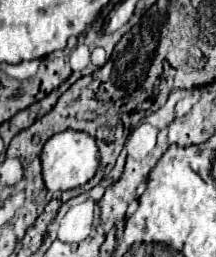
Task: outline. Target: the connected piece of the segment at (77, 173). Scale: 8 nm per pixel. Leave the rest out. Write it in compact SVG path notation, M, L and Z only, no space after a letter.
M62 131L52 135L42 153L40 153L40 161L42 161L42 177L44 177L44 185L48 191L66 191L66 189L74 189L84 185L86 181L90 181L98 169L98 147L94 137L90 137L88 133L82 131Z

